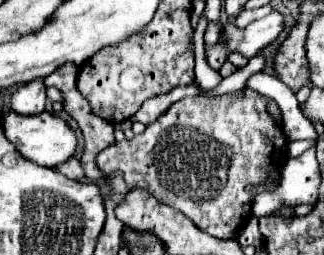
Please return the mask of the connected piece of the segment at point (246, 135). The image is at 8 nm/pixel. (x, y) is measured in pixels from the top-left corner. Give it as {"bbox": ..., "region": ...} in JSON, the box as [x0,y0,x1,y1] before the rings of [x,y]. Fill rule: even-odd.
{"bbox":[96,88,288,238],"region":[[[246,88],[226,96],[194,96],[182,98],[172,104],[156,122],[148,124],[146,130],[132,140],[122,140],[100,152],[96,158],[98,168],[104,174],[120,170],[128,188],[148,188],[156,200],[162,204],[180,210],[188,216],[202,232],[214,238],[230,238],[240,226],[244,226],[250,218],[252,194],[246,192],[248,184],[268,184],[276,180],[280,168],[288,158],[288,140],[266,112],[268,98]]]}

